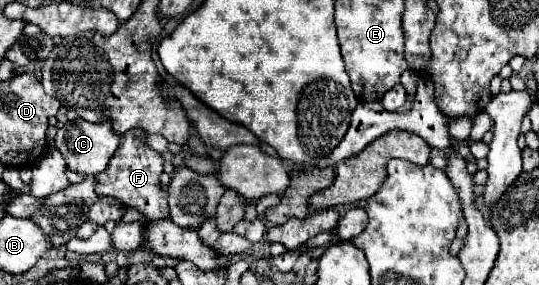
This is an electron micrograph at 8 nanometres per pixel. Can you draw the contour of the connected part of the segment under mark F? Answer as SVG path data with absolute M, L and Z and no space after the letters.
M128 130L128 134L122 136L122 142L118 150L114 152L108 168L98 176L96 194L98 196L112 196L120 200L124 206L132 206L140 210L148 218L166 218L168 216L168 200L166 192L160 184L160 174L164 166L162 154L152 150L146 142L144 130Z

